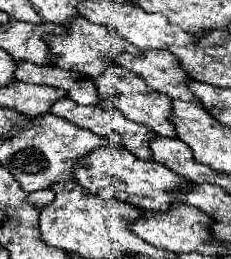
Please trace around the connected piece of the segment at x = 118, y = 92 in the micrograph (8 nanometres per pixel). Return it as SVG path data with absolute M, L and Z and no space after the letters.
M109 66L97 80L95 80L99 94L103 98L103 106L119 106L119 110L123 112L125 118L133 120L133 122L141 122L153 130L157 130L157 134L167 136L167 138L175 138L175 124L171 122L171 112L173 112L173 100L153 88L149 88L137 74L121 68L121 66Z

